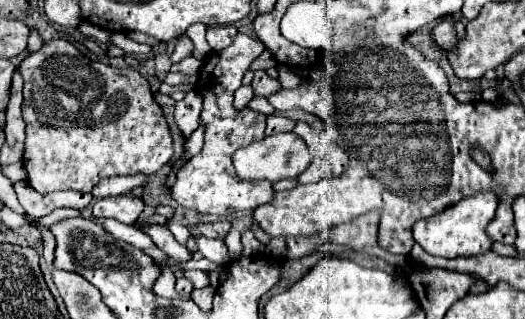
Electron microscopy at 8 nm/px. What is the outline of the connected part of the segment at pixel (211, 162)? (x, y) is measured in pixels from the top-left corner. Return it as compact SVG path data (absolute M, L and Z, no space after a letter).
M237 35L233 43L221 51L211 53L205 61L203 67L199 69L199 79L197 91L203 97L203 109L199 117L199 125L205 129L205 145L203 149L193 155L185 167L179 169L175 185L169 189L171 197L183 205L191 207L201 213L213 213L213 215L229 215L239 209L257 209L259 205L265 205L273 199L275 191L269 181L245 181L239 179L231 155L253 143L261 141L265 137L265 115L251 111L249 107L245 109L235 109L233 107L233 93L237 87L241 87L243 73L249 69L251 61L259 57L265 51L265 45L259 39L253 39L249 35Z

